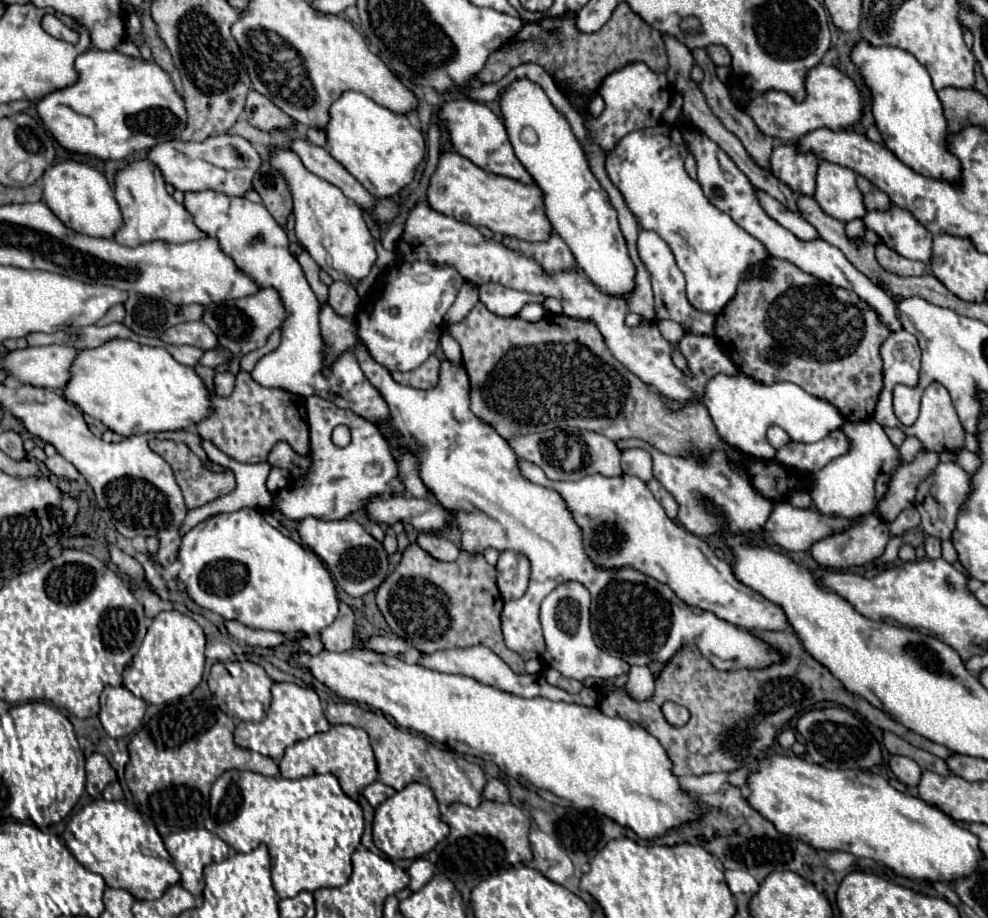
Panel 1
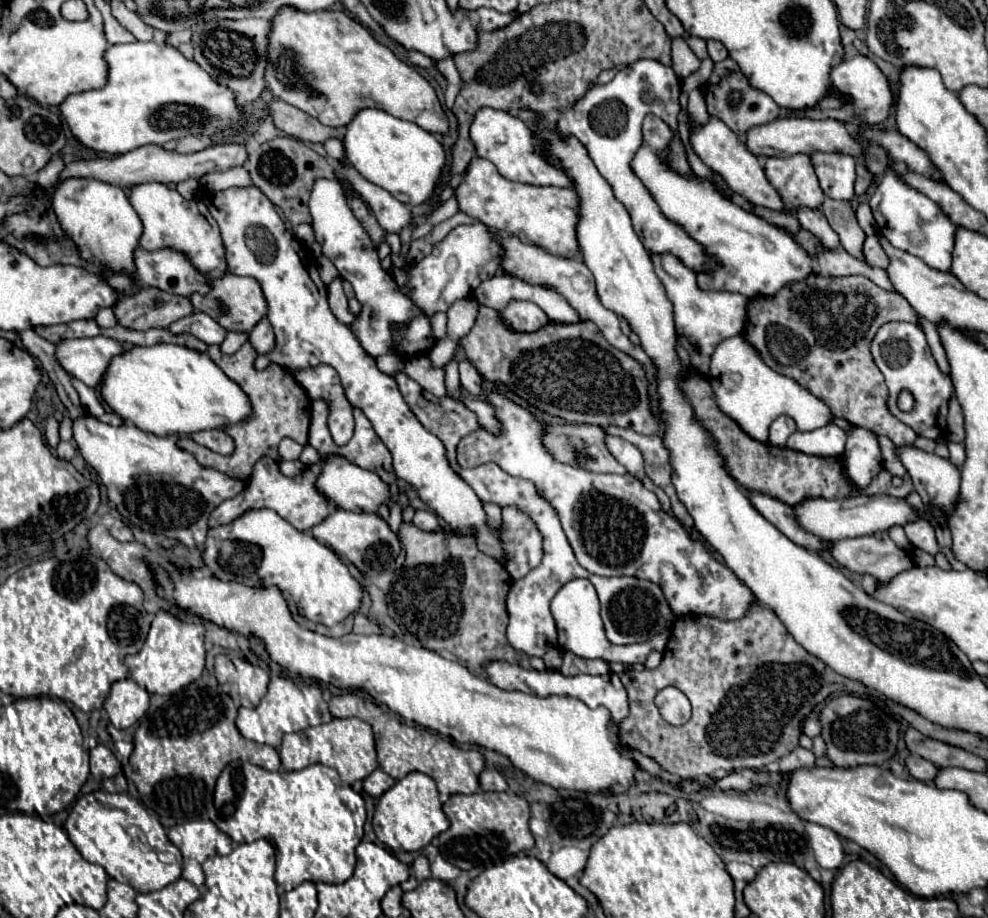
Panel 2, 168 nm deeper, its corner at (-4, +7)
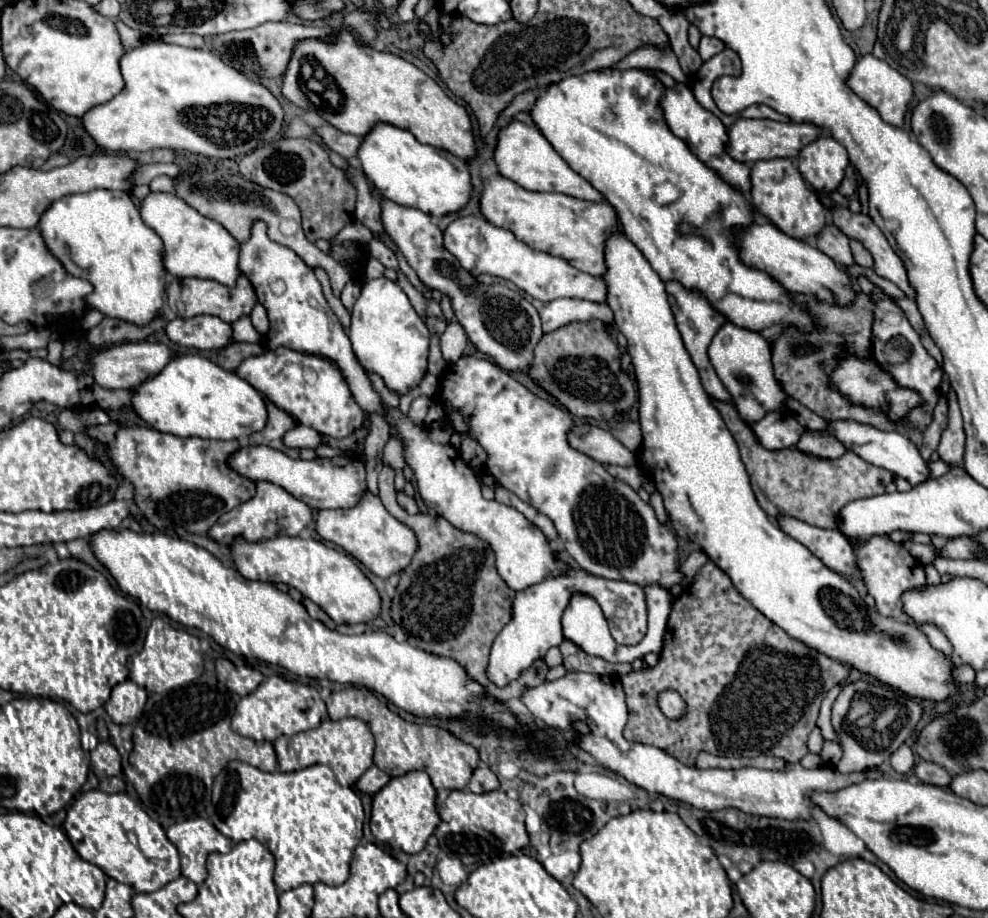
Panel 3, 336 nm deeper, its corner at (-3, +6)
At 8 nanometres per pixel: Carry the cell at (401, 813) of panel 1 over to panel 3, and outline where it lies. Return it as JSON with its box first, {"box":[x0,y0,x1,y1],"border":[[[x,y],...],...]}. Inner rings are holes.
{"box":[370,770,440,854],"border":[[[424,770],[392,778],[372,800],[370,830],[378,842],[394,842],[406,854],[418,854],[428,836],[436,830],[440,816],[436,812],[436,790]]]}

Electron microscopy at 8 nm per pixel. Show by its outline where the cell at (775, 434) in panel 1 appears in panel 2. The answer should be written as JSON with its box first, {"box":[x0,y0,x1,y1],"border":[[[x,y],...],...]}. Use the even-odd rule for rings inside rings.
{"box":[769,415,797,445],"border":[[[781,415],[777,417],[773,423],[771,423],[771,429],[769,429],[769,443],[771,445],[785,445],[787,437],[797,429],[795,421],[787,415]]]}

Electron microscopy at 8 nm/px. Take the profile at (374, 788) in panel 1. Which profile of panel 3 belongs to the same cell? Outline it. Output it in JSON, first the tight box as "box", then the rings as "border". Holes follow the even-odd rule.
{"box":[358,766,390,794],"border":[[[370,766],[362,776],[360,776],[360,780],[358,780],[358,790],[360,792],[364,792],[364,794],[376,794],[382,786],[386,786],[386,782],[390,780],[390,776],[386,774],[386,772],[382,772],[380,768],[376,768],[376,766]]]}

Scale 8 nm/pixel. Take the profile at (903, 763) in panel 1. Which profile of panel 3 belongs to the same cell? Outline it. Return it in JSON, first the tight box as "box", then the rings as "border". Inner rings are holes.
{"box":[914,760,952,786],"border":[[[922,760],[922,762],[916,764],[914,772],[916,772],[918,780],[924,782],[924,784],[932,784],[932,786],[948,786],[948,784],[952,782],[952,776],[950,776],[942,766],[938,766],[938,764],[934,764],[934,762]]]}

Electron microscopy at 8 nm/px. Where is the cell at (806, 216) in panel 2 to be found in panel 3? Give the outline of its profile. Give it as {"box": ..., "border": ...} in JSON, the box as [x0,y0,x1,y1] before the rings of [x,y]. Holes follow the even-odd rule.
{"box":[816,224,854,266],"border":[[[828,224],[826,230],[822,230],[822,234],[818,234],[816,242],[818,242],[816,246],[826,256],[830,256],[834,262],[838,262],[842,266],[854,264],[852,254],[850,254],[850,246],[848,246],[848,238],[840,230],[834,230],[834,224]]]}

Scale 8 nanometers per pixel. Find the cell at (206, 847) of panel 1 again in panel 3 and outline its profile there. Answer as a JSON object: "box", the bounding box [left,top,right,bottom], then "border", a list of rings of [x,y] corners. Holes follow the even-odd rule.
{"box":[166,818,232,886],"border":[[[192,818],[192,820],[184,820],[178,822],[174,826],[170,826],[166,830],[168,840],[176,846],[176,850],[180,852],[180,860],[182,860],[182,876],[190,878],[196,886],[200,886],[206,880],[206,856],[210,852],[228,852],[232,848],[232,840],[228,840],[224,834],[220,834],[218,830],[208,820],[204,818]]]}

